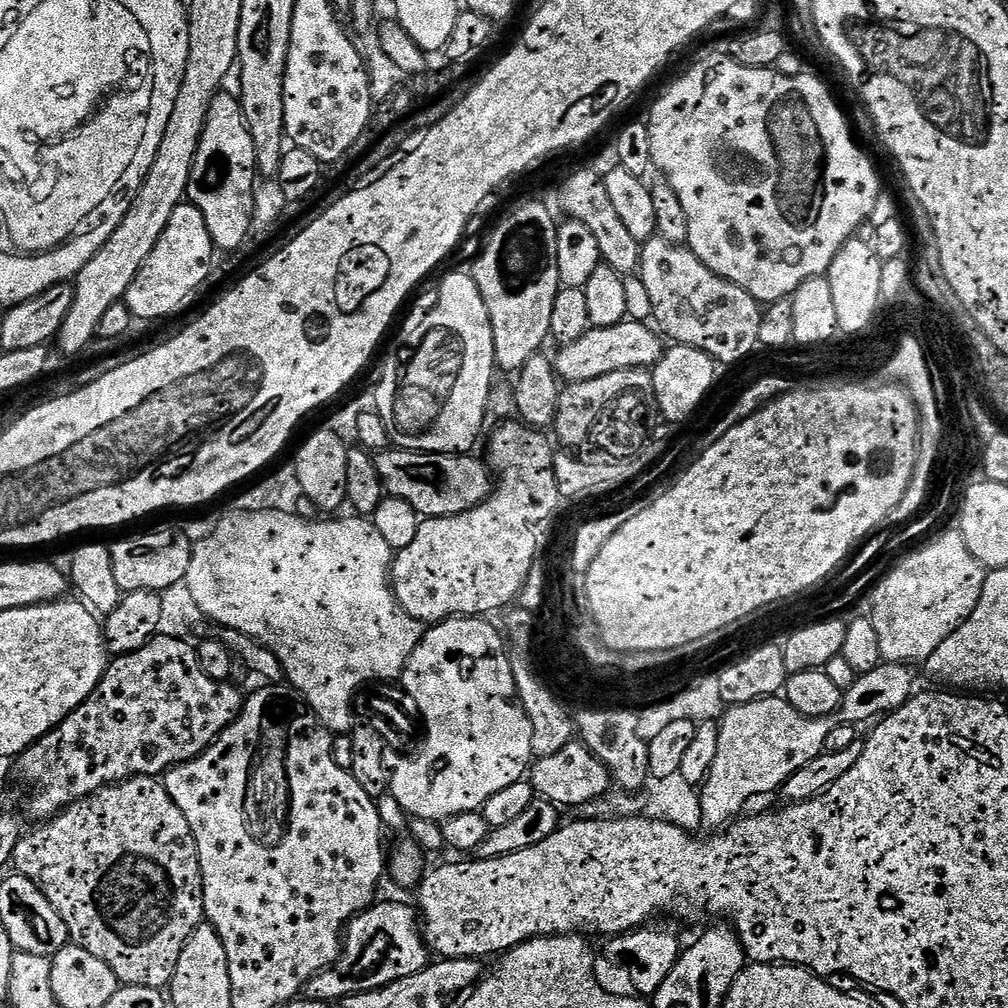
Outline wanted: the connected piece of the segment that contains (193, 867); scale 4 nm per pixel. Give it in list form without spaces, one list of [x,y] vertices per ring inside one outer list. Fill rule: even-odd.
[[[131,776],[122,784],[108,784],[100,788],[94,794],[74,802],[72,807],[64,809],[59,816],[53,816],[50,820],[37,823],[33,832],[25,831],[20,841],[16,843],[16,849],[12,855],[11,863],[16,864],[15,871],[21,876],[33,877],[40,885],[42,894],[50,898],[54,910],[66,922],[69,941],[75,947],[82,950],[90,950],[94,958],[102,958],[110,970],[114,970],[117,981],[121,985],[133,984],[134,986],[150,986],[151,988],[167,989],[174,978],[174,970],[178,966],[178,958],[182,958],[182,950],[194,934],[194,930],[204,920],[204,883],[202,882],[202,870],[198,850],[194,842],[194,834],[190,830],[190,822],[178,810],[174,798],[164,788],[163,783],[155,776]]]

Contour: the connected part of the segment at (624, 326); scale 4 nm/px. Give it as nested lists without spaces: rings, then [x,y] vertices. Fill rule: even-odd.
[[[626,318],[614,326],[589,328],[586,334],[582,334],[582,338],[563,345],[559,349],[560,353],[555,353],[556,375],[561,381],[581,384],[602,378],[611,372],[625,372],[631,368],[651,369],[660,361],[666,348],[665,345],[660,345],[661,337],[648,327],[647,323]]]

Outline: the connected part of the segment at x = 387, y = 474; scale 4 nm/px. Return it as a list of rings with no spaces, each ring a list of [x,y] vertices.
[[[380,450],[374,459],[385,493],[410,502],[417,516],[431,518],[468,512],[492,495],[493,473],[483,459],[475,460],[474,457],[472,454]]]

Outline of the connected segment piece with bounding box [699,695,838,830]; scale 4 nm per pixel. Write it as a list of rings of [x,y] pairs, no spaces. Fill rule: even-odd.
[[[779,695],[767,696],[765,700],[731,705],[719,721],[718,754],[714,757],[714,766],[710,766],[708,777],[699,789],[703,827],[712,828],[708,830],[723,829],[745,811],[743,808],[751,802],[752,796],[764,796],[767,792],[775,793],[786,782],[786,778],[794,774],[794,770],[802,770],[806,762],[820,756],[826,746],[826,737],[829,736],[830,730],[834,730],[837,722],[836,716],[810,718],[806,714],[798,714],[798,710],[794,710],[794,706],[790,706],[790,702]]]

